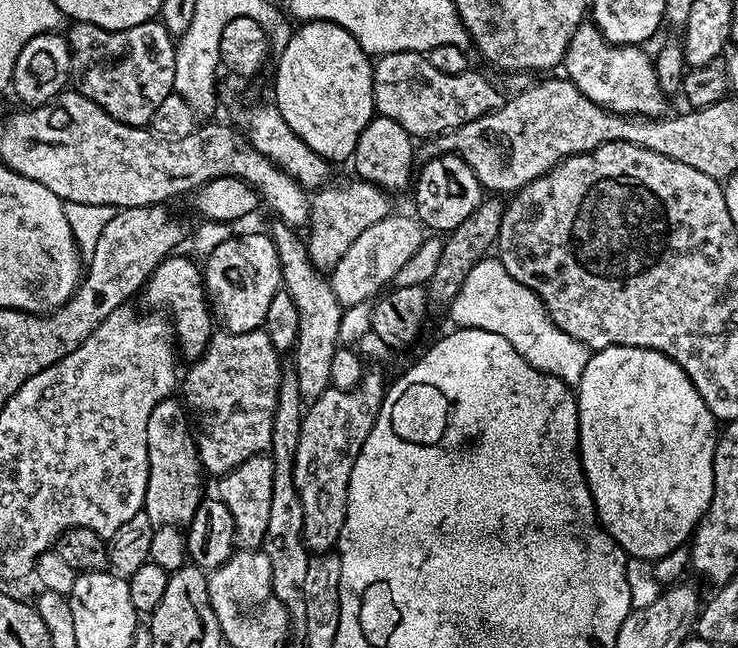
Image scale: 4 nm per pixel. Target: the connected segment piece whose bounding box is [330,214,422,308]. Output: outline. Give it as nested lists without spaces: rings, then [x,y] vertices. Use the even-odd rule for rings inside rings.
[[[411,215],[408,216],[387,216],[382,222],[374,222],[370,230],[358,234],[358,238],[350,242],[350,250],[342,254],[338,266],[330,274],[332,289],[341,306],[349,308],[363,300],[372,300],[395,281],[402,266],[413,263],[412,255],[420,248],[422,228]]]

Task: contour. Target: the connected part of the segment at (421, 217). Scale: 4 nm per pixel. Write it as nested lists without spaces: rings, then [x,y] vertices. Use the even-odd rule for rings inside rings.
[[[436,154],[433,160],[419,165],[414,176],[416,188],[416,212],[414,216],[425,229],[441,234],[452,233],[462,225],[482,201],[482,189],[474,170],[464,159],[455,154]]]

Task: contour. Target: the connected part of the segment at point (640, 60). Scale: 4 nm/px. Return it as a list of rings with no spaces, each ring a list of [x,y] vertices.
[[[583,22],[574,30],[562,63],[563,75],[572,81],[590,102],[616,112],[619,116],[660,118],[665,115],[666,95],[659,88],[653,57],[635,44],[609,44],[607,38],[591,22]]]

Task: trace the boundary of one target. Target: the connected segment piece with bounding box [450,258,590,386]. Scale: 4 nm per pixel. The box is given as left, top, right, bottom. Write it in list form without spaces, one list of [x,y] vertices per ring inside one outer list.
[[[485,258],[474,266],[462,282],[461,289],[450,303],[452,320],[457,329],[477,328],[484,333],[502,334],[532,368],[550,374],[570,386],[580,383],[586,362],[590,355],[588,349],[576,338],[570,338],[566,330],[558,330],[545,310],[544,304],[522,282],[510,278],[506,266],[498,258]]]

